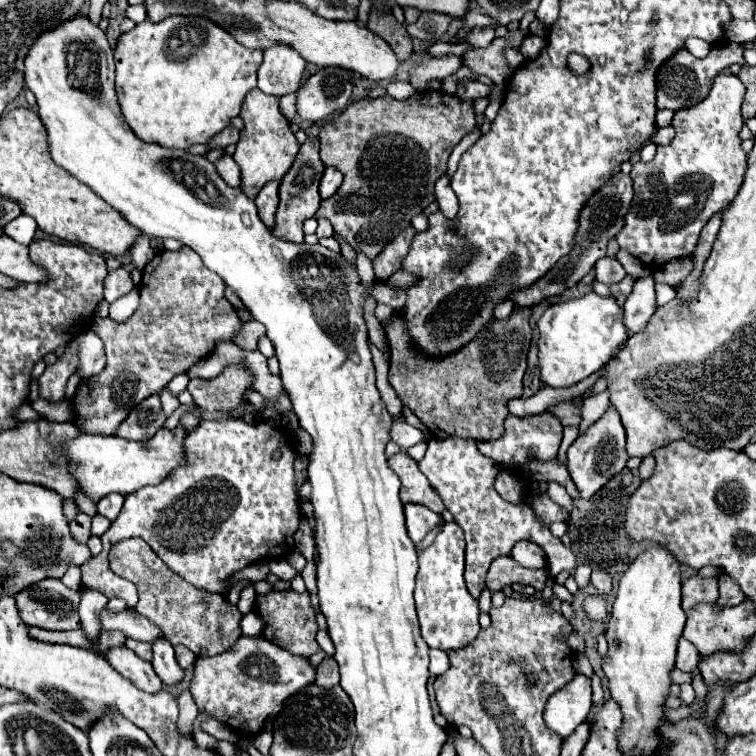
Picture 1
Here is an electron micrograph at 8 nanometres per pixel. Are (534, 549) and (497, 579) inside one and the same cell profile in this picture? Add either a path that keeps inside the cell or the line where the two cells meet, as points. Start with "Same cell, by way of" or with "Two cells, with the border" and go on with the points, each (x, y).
Two cells, with the border (511, 555), (511, 557), (514, 560), (516, 560), (518, 564), (524, 566), (524, 568), (546, 568)

